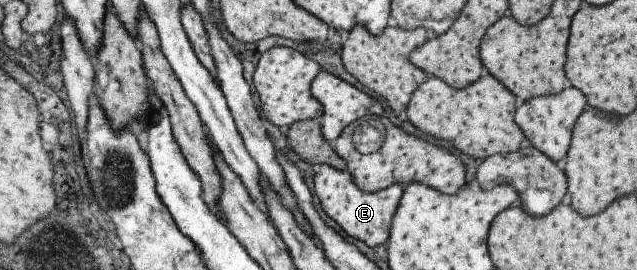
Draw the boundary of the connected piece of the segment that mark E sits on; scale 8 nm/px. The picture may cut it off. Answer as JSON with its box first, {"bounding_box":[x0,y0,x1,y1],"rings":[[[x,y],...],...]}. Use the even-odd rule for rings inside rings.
{"bounding_box":[313,165,403,248],"rings":[[[316,165],[314,168],[317,172],[313,175],[313,188],[323,212],[350,238],[360,240],[371,248],[385,244],[395,209],[403,194],[403,186],[392,184],[374,193],[364,193],[355,186],[351,175],[346,170],[338,171],[327,165]]]}

